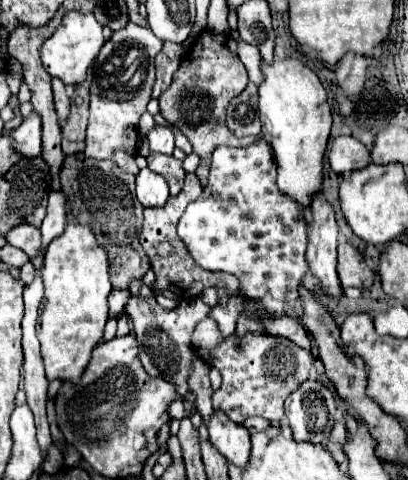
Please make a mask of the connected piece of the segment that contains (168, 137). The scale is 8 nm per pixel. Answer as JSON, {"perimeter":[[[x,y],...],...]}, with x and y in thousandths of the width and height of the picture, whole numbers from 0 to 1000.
{"perimeter":[[[377,260],[377,269],[368,269],[358,285],[368,294],[373,315],[382,315],[382,319],[422,319],[426,315],[426,277],[417,265]]]}

